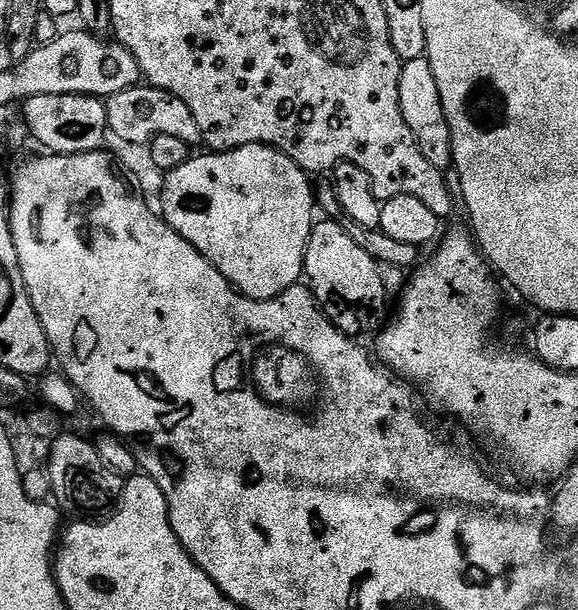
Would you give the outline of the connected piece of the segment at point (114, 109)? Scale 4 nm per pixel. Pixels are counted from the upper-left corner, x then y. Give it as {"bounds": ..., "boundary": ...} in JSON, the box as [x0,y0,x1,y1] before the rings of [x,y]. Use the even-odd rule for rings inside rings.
{"bounds":[105,83,202,147],"boundary":[[[139,83],[133,89],[120,91],[116,95],[105,98],[107,130],[120,135],[129,143],[147,144],[154,137],[172,135],[172,139],[184,139],[191,147],[202,145],[200,127],[196,127],[196,119],[192,119],[192,111],[180,99],[176,99],[168,91],[156,89],[149,83]]]}

